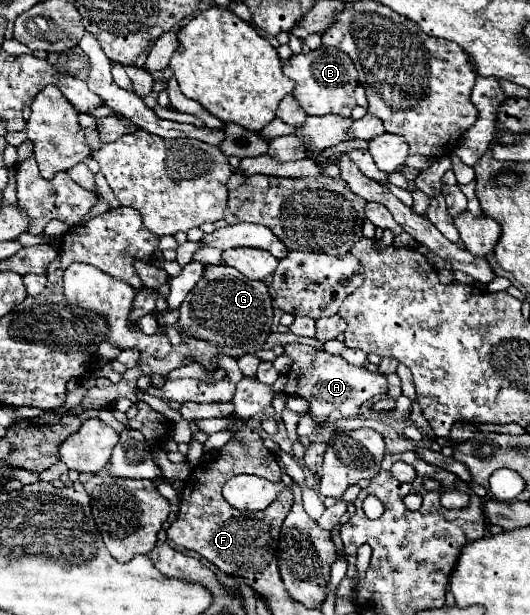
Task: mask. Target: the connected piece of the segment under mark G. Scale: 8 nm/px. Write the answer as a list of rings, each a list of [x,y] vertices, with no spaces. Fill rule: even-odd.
[[[206,265],[202,279],[186,295],[180,307],[180,321],[184,335],[206,339],[216,345],[236,345],[236,347],[260,347],[272,327],[272,299],[264,281],[248,279],[238,269],[228,265]]]

